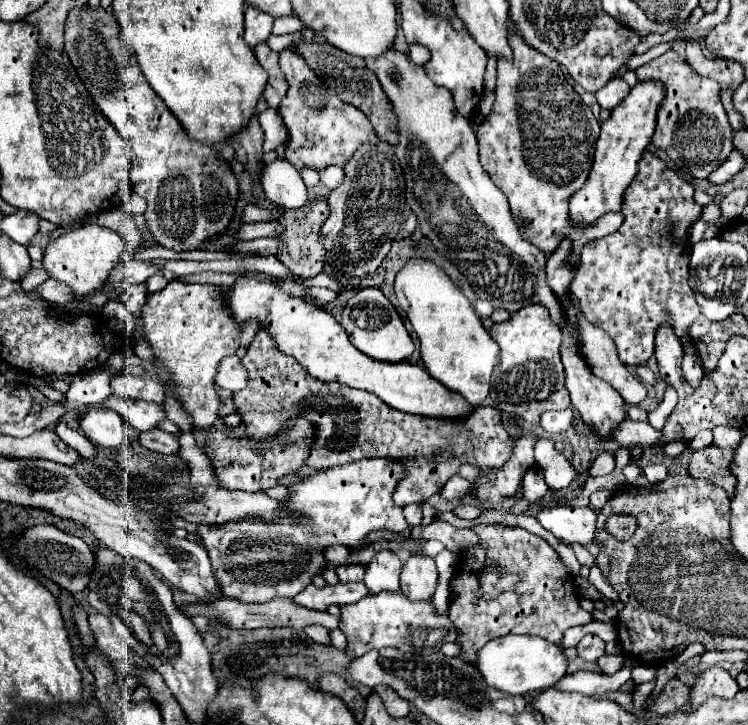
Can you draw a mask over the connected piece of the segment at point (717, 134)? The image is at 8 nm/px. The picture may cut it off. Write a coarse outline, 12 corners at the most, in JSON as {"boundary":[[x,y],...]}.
{"boundary":[[666,52],[636,68],[664,82],[652,144],[696,180],[732,152],[720,84]]}

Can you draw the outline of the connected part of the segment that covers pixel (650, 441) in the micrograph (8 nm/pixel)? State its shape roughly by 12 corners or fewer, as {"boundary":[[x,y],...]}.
{"boundary":[[628,418],[616,432],[622,446],[656,446],[662,430]]}

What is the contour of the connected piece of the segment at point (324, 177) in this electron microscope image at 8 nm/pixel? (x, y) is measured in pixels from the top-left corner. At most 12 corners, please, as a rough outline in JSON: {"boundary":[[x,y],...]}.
{"boundary":[[338,166],[320,170],[320,180],[328,188],[336,188],[346,178]]}

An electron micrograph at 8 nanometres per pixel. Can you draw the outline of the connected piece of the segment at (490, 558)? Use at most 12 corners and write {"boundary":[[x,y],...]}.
{"boundary":[[476,526],[450,620],[462,656],[596,620],[546,540]]}

